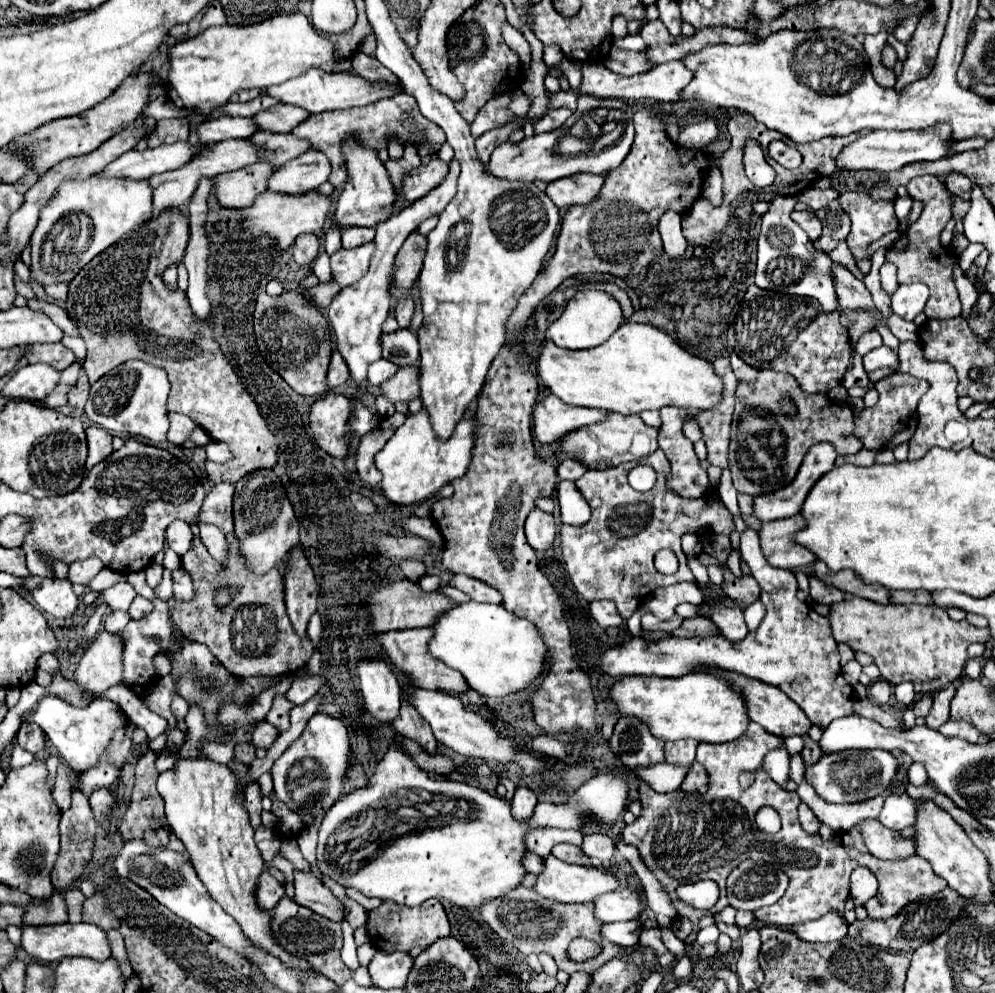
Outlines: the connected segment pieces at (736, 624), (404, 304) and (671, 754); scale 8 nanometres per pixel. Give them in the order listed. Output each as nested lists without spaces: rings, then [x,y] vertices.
[[[717,600],[717,602],[707,602],[709,606],[709,616],[711,622],[719,628],[719,632],[727,638],[727,640],[743,640],[747,636],[747,626],[743,620],[743,610],[737,606],[737,610],[729,608],[725,602]]]
[[[405,296],[403,300],[397,302],[395,306],[395,318],[399,322],[399,328],[407,328],[409,322],[411,322],[411,316],[413,316],[413,308],[415,308],[415,302],[413,302],[413,296]]]
[[[677,740],[665,744],[665,762],[689,768],[695,762],[695,740]]]

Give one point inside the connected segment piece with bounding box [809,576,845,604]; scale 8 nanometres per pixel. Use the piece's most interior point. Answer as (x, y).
(820, 592)

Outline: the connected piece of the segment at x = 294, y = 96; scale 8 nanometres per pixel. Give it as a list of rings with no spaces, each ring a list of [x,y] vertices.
[[[311,68],[303,72],[301,76],[295,76],[293,80],[287,80],[279,86],[271,86],[265,90],[267,96],[283,102],[283,104],[293,104],[309,114],[321,114],[329,110],[343,110],[343,108],[353,108],[353,106],[365,106],[371,102],[377,102],[387,96],[395,96],[397,88],[389,86],[385,82],[379,84],[369,84],[365,78],[353,74],[353,72],[323,72],[319,68]]]

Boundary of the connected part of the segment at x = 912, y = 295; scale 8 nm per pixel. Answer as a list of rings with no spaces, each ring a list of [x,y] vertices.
[[[921,282],[903,284],[893,294],[893,312],[905,320],[915,320],[917,314],[923,312],[925,302],[929,298],[929,288]]]

